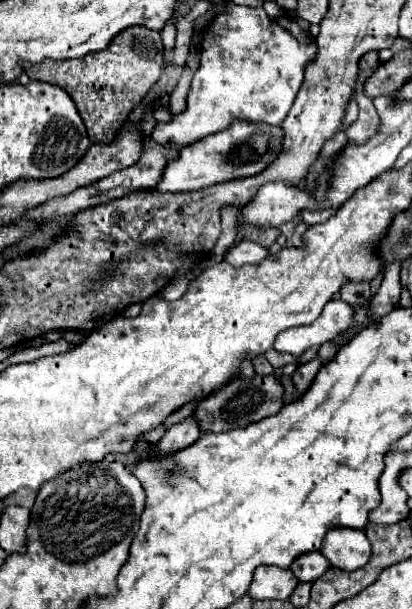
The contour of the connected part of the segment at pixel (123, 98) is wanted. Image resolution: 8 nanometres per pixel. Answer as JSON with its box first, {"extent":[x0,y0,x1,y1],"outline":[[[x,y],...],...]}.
{"extent":[21,28,163,144],"outline":[[[125,28],[115,36],[105,52],[93,52],[81,60],[43,60],[39,64],[21,62],[31,80],[61,86],[75,102],[91,142],[111,144],[129,114],[143,102],[163,70],[163,44],[159,32],[149,28]]]}

